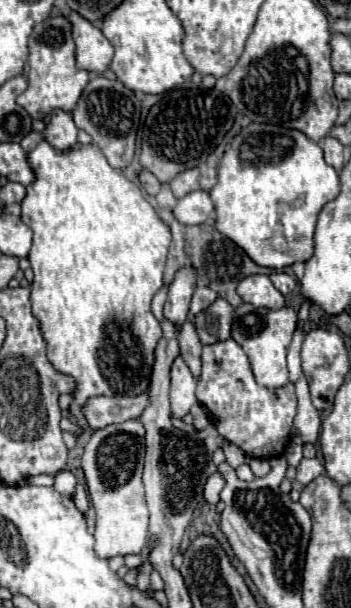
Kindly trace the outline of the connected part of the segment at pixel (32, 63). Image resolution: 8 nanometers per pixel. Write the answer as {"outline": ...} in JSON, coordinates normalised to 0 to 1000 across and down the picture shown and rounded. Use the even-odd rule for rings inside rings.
{"outline":[[[134,28],[94,44],[83,61],[83,143],[48,163],[48,169],[94,192],[128,196],[151,179],[208,183],[231,150],[254,137],[254,120],[214,110],[214,71],[202,61],[202,38],[191,28]]]}

